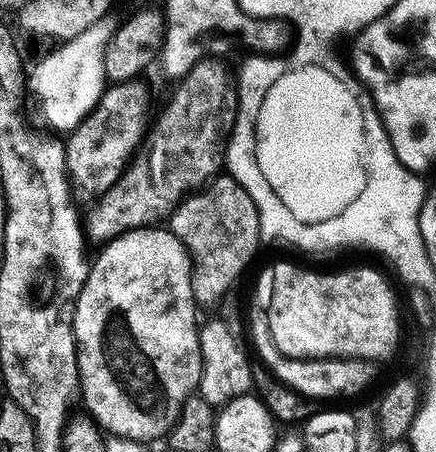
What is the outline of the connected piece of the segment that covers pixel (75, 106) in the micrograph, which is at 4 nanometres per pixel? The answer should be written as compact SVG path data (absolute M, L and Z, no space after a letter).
M110 20L93 24L93 28L85 28L85 32L81 32L73 40L73 46L76 46L75 58L71 54L64 58L54 58L49 54L32 70L30 67L25 86L30 97L31 94L35 97L35 106L39 109L44 124L48 126L44 126L48 131L70 132L77 129L99 103L109 85L105 72L105 52L116 29L116 23L113 24Z

